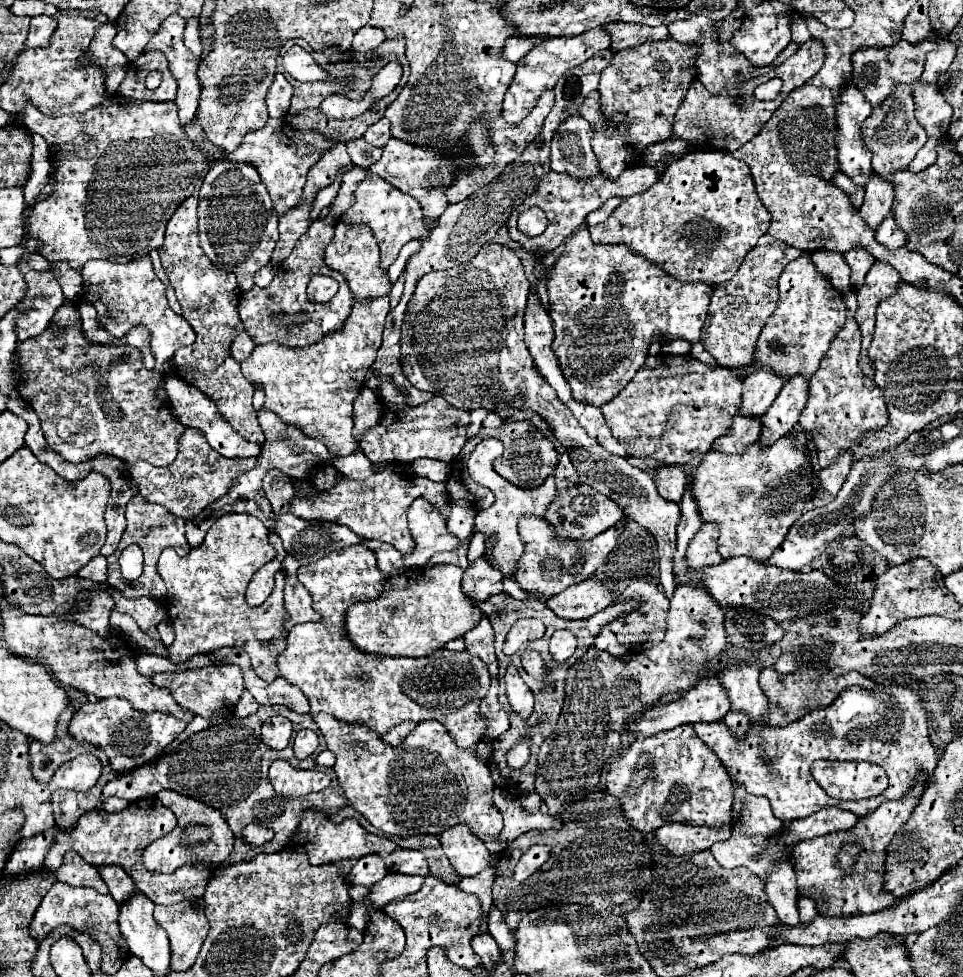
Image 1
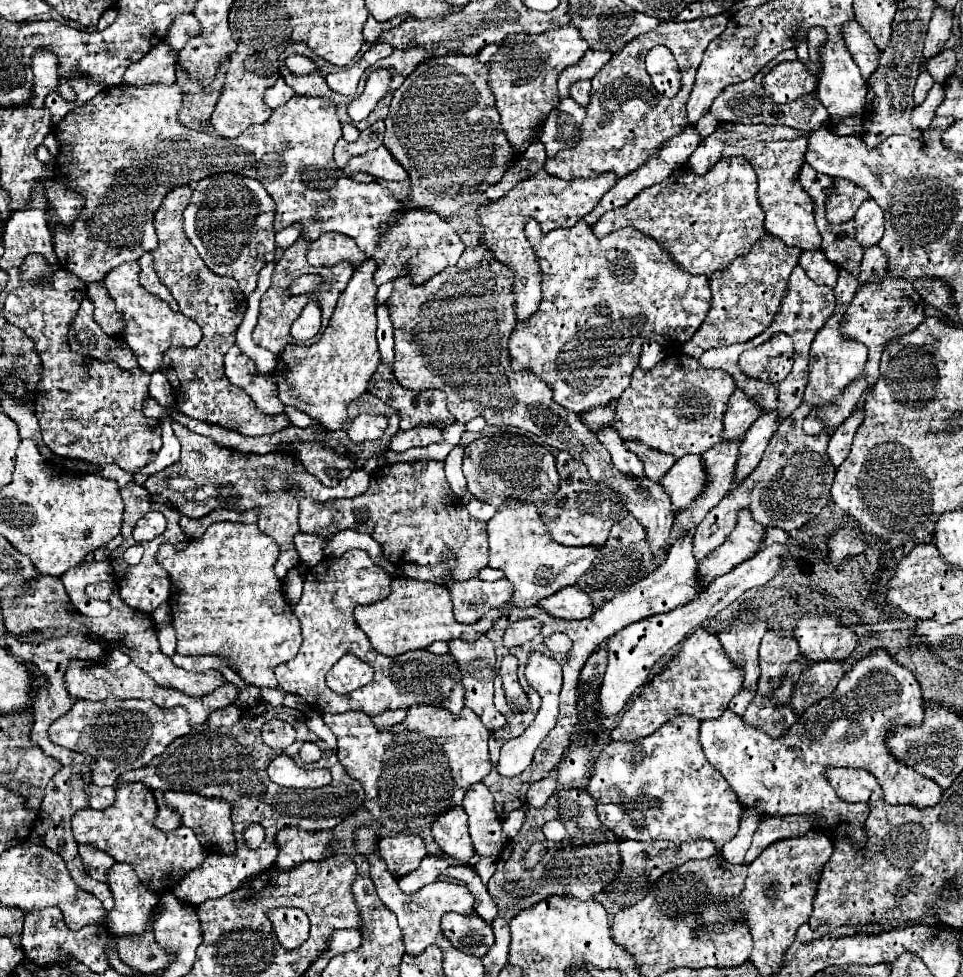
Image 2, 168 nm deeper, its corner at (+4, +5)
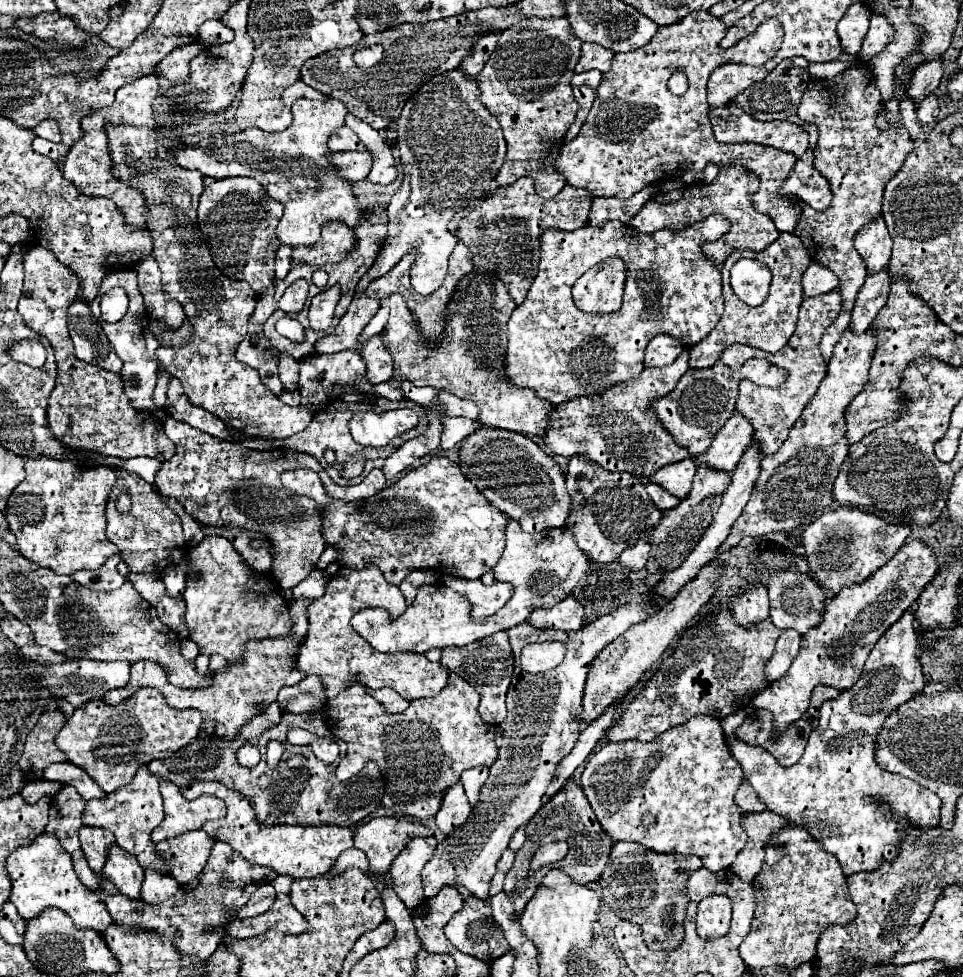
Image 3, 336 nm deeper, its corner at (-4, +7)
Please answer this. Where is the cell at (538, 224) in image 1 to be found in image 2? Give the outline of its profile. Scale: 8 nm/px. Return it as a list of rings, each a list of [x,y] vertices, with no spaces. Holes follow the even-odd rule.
[[[528,219],[524,233],[540,259],[542,303],[526,323],[516,325],[510,337],[512,367],[514,371],[532,369],[540,375],[540,379],[552,387],[554,401],[568,411],[590,411],[616,401],[628,387],[632,371],[638,367],[640,347],[644,341],[656,341],[662,347],[682,345],[698,331],[710,309],[708,279],[684,273],[668,259],[668,253],[664,253],[652,237],[642,235],[632,227],[612,231],[610,235],[598,239],[594,237],[590,225],[580,221],[572,229],[556,229],[542,235],[540,224]],[[658,261],[670,263],[666,263],[666,267],[658,267]],[[588,325],[590,329],[586,329]]]

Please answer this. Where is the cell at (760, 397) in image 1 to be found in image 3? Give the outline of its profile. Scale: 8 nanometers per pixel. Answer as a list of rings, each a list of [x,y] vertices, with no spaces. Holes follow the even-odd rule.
[[[734,413],[716,433],[710,449],[702,457],[694,459],[696,465],[706,465],[718,471],[732,471],[738,465],[742,453],[752,443],[752,433],[752,425],[740,413]]]

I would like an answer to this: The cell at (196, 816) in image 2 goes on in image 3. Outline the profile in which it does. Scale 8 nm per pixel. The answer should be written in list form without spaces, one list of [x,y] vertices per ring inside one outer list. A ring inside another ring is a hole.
[[[196,781],[190,787],[180,789],[183,796],[188,800],[194,800],[200,795],[214,795],[218,799],[224,799],[228,807],[228,815],[224,819],[206,823],[202,829],[216,841],[230,843],[246,861],[264,865],[274,869],[278,875],[288,875],[294,879],[300,877],[318,877],[332,869],[334,861],[347,849],[353,847],[352,829],[336,827],[336,825],[322,825],[322,827],[298,827],[298,825],[276,825],[266,827],[260,825],[256,819],[256,813],[238,791],[230,791],[222,783],[216,781]]]

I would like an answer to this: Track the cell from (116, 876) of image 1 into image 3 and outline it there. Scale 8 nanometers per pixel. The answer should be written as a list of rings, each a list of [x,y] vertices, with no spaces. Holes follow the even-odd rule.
[[[84,825],[80,829],[80,845],[84,851],[84,857],[94,873],[100,873],[106,861],[106,851],[114,843],[114,835],[106,829],[94,829]]]

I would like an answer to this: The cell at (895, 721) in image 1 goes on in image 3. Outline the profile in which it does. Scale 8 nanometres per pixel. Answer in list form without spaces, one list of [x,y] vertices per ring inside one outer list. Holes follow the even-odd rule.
[[[908,609],[878,639],[870,657],[866,659],[864,673],[856,681],[856,685],[842,691],[840,697],[826,701],[822,705],[820,723],[812,731],[802,759],[792,767],[780,767],[778,761],[774,761],[774,757],[770,757],[766,749],[750,747],[734,737],[734,731],[744,721],[744,713],[746,713],[744,709],[720,721],[724,735],[728,739],[728,745],[730,745],[732,757],[742,765],[744,779],[754,787],[760,801],[766,803],[766,809],[774,811],[780,817],[788,817],[788,821],[796,827],[804,827],[822,845],[822,849],[826,849],[840,861],[846,875],[854,875],[860,871],[868,873],[868,871],[878,869],[884,861],[888,863],[896,861],[900,853],[900,841],[902,841],[900,819],[908,819],[912,825],[924,827],[924,829],[936,827],[940,821],[940,797],[936,793],[914,783],[912,779],[880,769],[874,761],[874,739],[880,733],[886,715],[892,709],[896,709],[900,703],[908,701],[910,697],[918,695],[924,689],[924,675],[920,669],[920,661],[916,657],[916,649],[918,649],[918,635],[914,629],[914,613]],[[880,803],[888,803],[892,813],[896,813],[896,817],[884,815],[884,811],[880,809]]]

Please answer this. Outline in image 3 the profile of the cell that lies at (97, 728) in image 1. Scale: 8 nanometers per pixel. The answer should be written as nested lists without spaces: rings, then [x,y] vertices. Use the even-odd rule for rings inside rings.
[[[144,687],[118,705],[108,705],[102,699],[88,701],[68,717],[66,725],[56,735],[56,745],[66,753],[68,763],[84,769],[104,793],[112,793],[130,783],[140,765],[166,759],[188,745],[198,735],[200,725],[202,715],[196,709],[172,709],[158,689]]]

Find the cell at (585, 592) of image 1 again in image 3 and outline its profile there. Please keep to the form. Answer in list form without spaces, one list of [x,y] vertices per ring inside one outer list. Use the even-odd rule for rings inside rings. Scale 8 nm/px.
[[[566,597],[550,609],[538,609],[530,613],[526,623],[530,623],[536,629],[578,631],[584,625],[584,607],[574,597]]]

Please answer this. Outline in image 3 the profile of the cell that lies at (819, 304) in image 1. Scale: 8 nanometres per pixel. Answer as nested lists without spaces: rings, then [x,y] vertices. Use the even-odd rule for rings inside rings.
[[[830,291],[826,295],[804,299],[800,305],[800,317],[798,317],[798,325],[796,325],[794,335],[774,355],[752,349],[748,345],[732,345],[722,353],[720,361],[732,369],[740,369],[748,359],[766,359],[772,365],[786,369],[786,373],[788,373],[786,383],[782,383],[780,387],[774,387],[774,389],[772,387],[760,387],[752,381],[740,381],[736,409],[754,427],[754,443],[758,443],[758,449],[762,455],[770,455],[770,453],[776,453],[780,449],[780,445],[788,437],[790,427],[796,423],[802,409],[814,397],[822,377],[826,375],[826,361],[822,361],[822,353],[820,353],[818,345],[820,345],[820,337],[824,335],[828,325],[834,323],[834,319],[838,317],[840,303],[842,303],[842,297],[838,295],[838,291]]]

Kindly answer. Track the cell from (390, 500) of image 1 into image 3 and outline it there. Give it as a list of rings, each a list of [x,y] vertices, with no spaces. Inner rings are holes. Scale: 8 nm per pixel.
[[[446,455],[432,457],[426,465],[408,471],[400,481],[378,491],[374,497],[356,503],[332,501],[324,491],[318,473],[310,469],[285,471],[281,475],[281,482],[292,493],[312,497],[316,503],[320,503],[322,535],[328,545],[334,545],[338,549],[338,561],[344,567],[364,569],[366,563],[374,563],[392,585],[400,585],[406,575],[416,569],[436,569],[454,577],[480,579],[486,571],[492,571],[496,567],[502,549],[506,547],[504,533],[508,517],[494,505],[490,505],[490,501],[486,501],[486,497],[478,493],[470,479],[462,475],[458,463],[450,461]]]

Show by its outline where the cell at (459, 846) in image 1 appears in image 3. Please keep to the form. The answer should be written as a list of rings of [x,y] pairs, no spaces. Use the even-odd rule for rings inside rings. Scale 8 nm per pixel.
[[[458,781],[450,789],[446,789],[440,811],[436,813],[436,825],[444,835],[450,835],[470,817],[470,813],[472,813],[472,805],[468,803],[462,783]]]

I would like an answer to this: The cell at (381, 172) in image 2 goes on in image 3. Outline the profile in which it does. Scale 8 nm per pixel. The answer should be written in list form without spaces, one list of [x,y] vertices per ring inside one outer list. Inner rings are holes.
[[[326,151],[330,165],[334,165],[344,181],[360,181],[372,169],[372,155],[368,151]]]

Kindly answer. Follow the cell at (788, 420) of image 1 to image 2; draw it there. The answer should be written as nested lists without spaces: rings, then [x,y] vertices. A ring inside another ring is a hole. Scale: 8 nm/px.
[[[766,411],[764,415],[760,415],[754,425],[746,431],[742,445],[740,445],[740,457],[736,463],[736,483],[738,485],[744,477],[748,477],[756,465],[762,459],[762,453],[768,445],[768,441],[772,439],[774,431],[778,429],[778,415],[770,415],[770,411]]]

